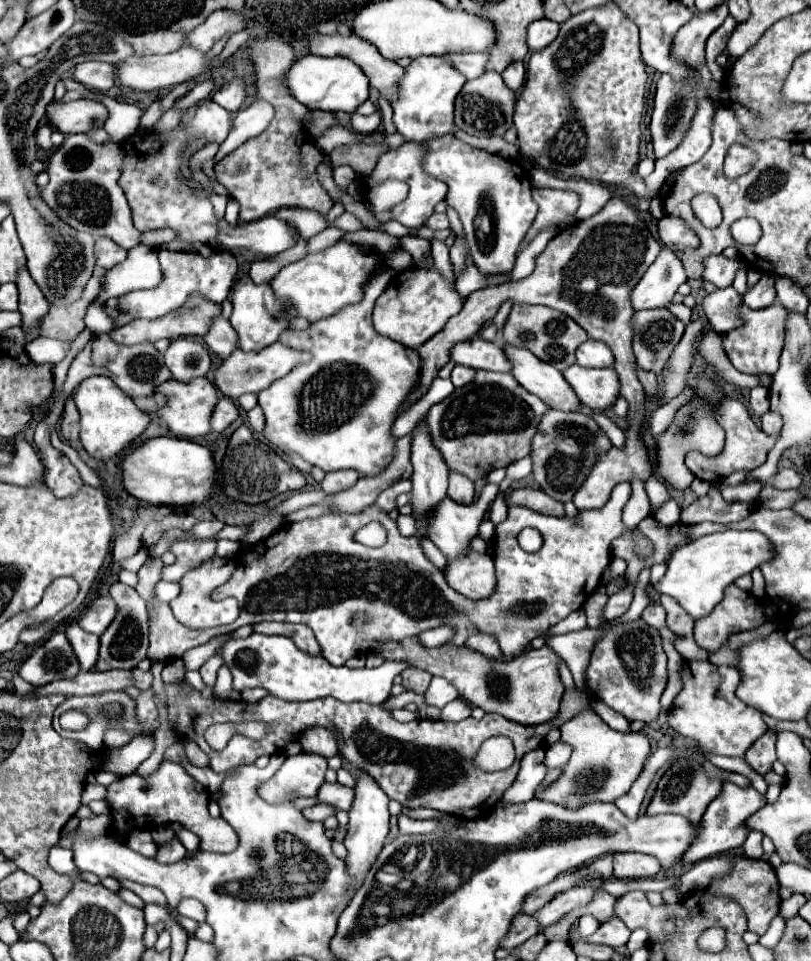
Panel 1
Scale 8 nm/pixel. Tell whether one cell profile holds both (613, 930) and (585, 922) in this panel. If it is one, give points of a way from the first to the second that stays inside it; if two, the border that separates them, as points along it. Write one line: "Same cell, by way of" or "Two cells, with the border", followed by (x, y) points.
Two cells, with the border (575, 927), (579, 930), (579, 933), (582, 934), (583, 937), (590, 937), (600, 927), (600, 923)

